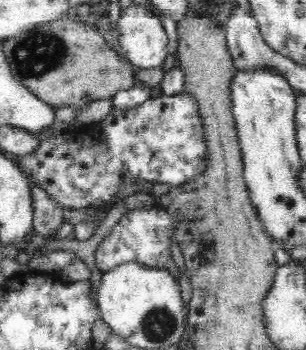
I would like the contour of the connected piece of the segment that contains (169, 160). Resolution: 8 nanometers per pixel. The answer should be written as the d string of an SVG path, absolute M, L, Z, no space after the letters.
M186 91L172 95L160 94L157 95L156 98L149 98L146 102L142 102L136 107L129 107L128 110L120 110L119 107L113 108L108 116L104 116L104 118L100 120L98 126L92 128L92 132L94 132L94 136L96 136L94 139L90 137L90 134L76 134L74 138L68 138L68 140L64 138L64 142L62 142L62 140L56 140L58 144L54 144L54 140L52 140L52 142L42 140L32 154L18 156L21 162L16 162L16 166L17 168L20 168L22 173L24 173L24 176L28 177L28 182L30 182L31 185L40 185L40 188L44 189L44 192L48 193L48 197L52 198L52 201L60 204L66 209L72 209L104 208L108 202L114 203L114 196L116 196L120 184L122 184L122 182L130 182L130 180L148 180L148 182L151 183L166 182L166 184L170 184L170 186L183 185L185 182L188 182L188 180L192 180L193 178L196 178L196 176L202 174L204 167L207 165L208 155L202 130L202 119L198 114L198 105L195 98L192 98L190 94L186 93Z

